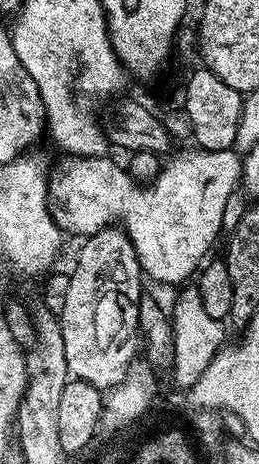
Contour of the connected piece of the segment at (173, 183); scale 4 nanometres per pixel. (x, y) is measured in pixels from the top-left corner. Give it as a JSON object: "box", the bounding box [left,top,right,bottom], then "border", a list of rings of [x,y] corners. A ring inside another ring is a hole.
{"box":[47,148,243,286],"border":[[[233,148],[221,152],[190,149],[183,150],[180,154],[172,153],[159,174],[146,184],[132,179],[122,165],[119,167],[117,163],[110,162],[110,157],[107,156],[60,157],[59,167],[56,168],[55,174],[53,170],[47,180],[51,219],[68,235],[81,234],[80,236],[95,234],[101,229],[118,224],[132,242],[142,273],[148,279],[151,277],[153,281],[164,282],[167,286],[173,285],[174,282],[186,283],[190,279],[187,277],[191,273],[192,277],[204,265],[208,257],[206,254],[210,252],[211,245],[223,226],[223,217],[227,214],[231,193],[235,188],[238,189],[243,171],[242,155]]]}

